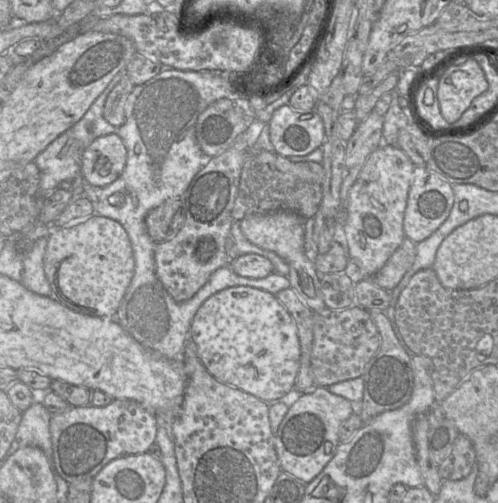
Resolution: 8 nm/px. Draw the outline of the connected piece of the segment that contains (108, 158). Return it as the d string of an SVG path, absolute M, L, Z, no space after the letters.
M117 134L96 138L83 152L81 174L92 186L105 187L123 172L127 149Z

